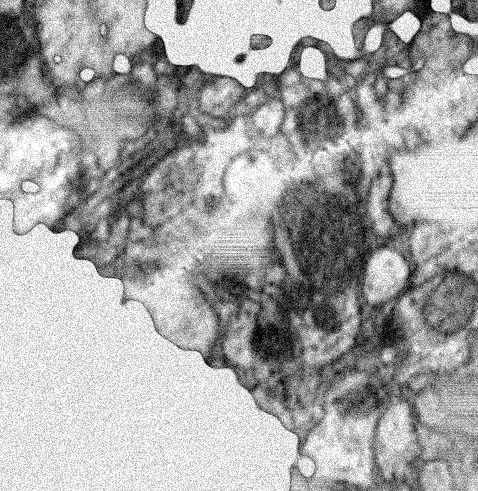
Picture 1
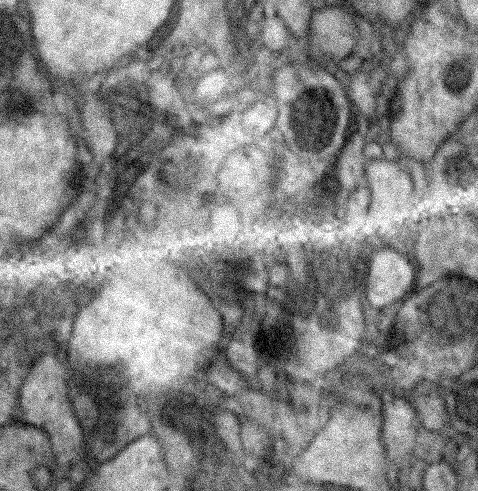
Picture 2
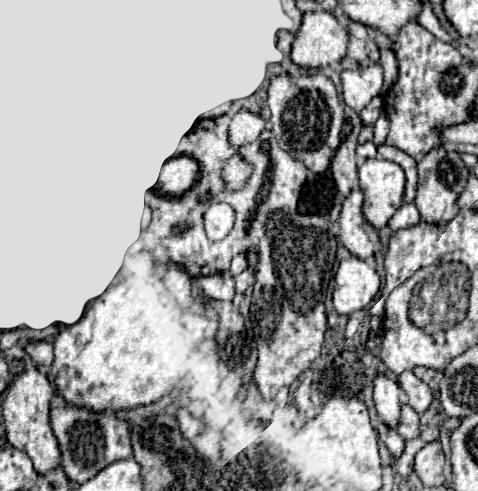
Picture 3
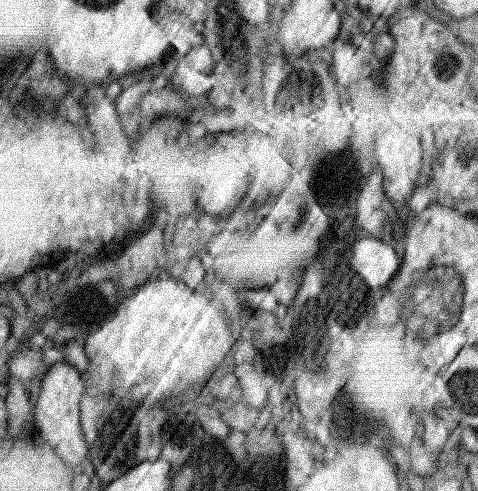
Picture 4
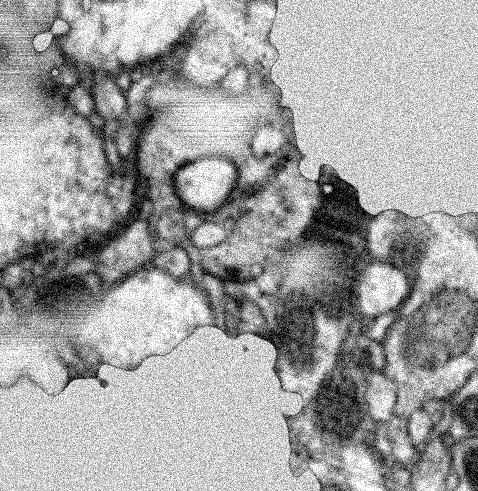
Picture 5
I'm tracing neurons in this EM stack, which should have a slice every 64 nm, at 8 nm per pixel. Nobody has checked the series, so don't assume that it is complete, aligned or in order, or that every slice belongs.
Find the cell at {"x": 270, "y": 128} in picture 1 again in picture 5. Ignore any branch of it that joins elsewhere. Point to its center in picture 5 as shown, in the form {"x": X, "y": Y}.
{"x": 266, "y": 141}

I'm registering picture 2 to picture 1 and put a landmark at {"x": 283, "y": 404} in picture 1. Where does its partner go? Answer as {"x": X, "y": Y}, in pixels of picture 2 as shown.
{"x": 288, "y": 407}

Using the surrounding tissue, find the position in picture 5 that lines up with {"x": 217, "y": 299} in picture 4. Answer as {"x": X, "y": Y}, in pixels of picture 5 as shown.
{"x": 202, "y": 290}

